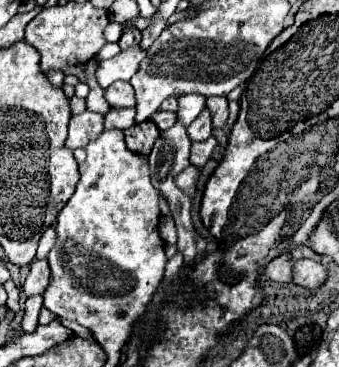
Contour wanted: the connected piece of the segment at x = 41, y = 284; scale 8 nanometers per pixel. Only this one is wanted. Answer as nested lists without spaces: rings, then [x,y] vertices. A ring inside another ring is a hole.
[[[36,260],[32,266],[30,266],[30,274],[22,286],[22,292],[26,296],[34,296],[34,294],[44,294],[44,290],[48,288],[48,282],[50,282],[50,266],[48,266],[48,260]]]

